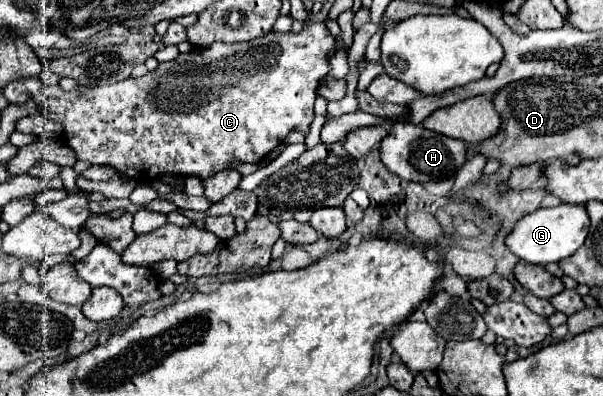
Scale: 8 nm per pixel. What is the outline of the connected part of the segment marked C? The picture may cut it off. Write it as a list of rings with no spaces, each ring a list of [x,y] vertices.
[[[310,23],[300,33],[268,33],[264,37],[256,37],[252,41],[244,43],[212,43],[204,49],[194,49],[190,53],[180,53],[174,61],[160,63],[154,71],[148,71],[142,77],[118,81],[114,85],[104,87],[82,87],[78,91],[64,91],[58,85],[44,87],[40,95],[32,97],[36,103],[44,103],[44,113],[48,119],[60,123],[64,127],[62,141],[74,149],[76,157],[80,161],[90,161],[92,165],[108,165],[114,167],[118,173],[124,173],[126,177],[134,181],[154,181],[156,177],[162,179],[164,175],[180,175],[180,177],[200,177],[206,179],[214,173],[226,171],[230,163],[258,163],[262,161],[270,151],[274,151],[280,143],[284,143],[286,135],[292,129],[308,133],[310,123],[314,119],[314,101],[316,101],[316,87],[320,79],[330,71],[330,63],[326,59],[328,51],[334,47],[334,37],[326,31],[324,23]]]

